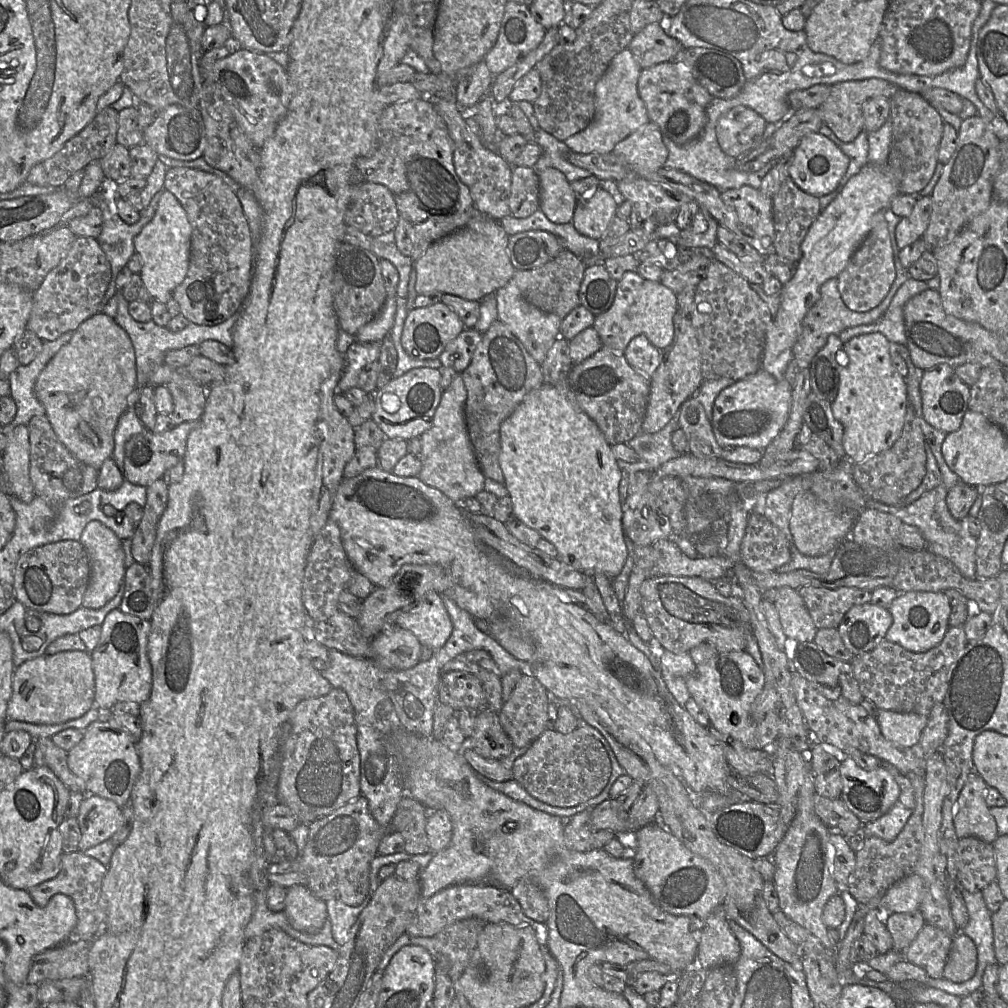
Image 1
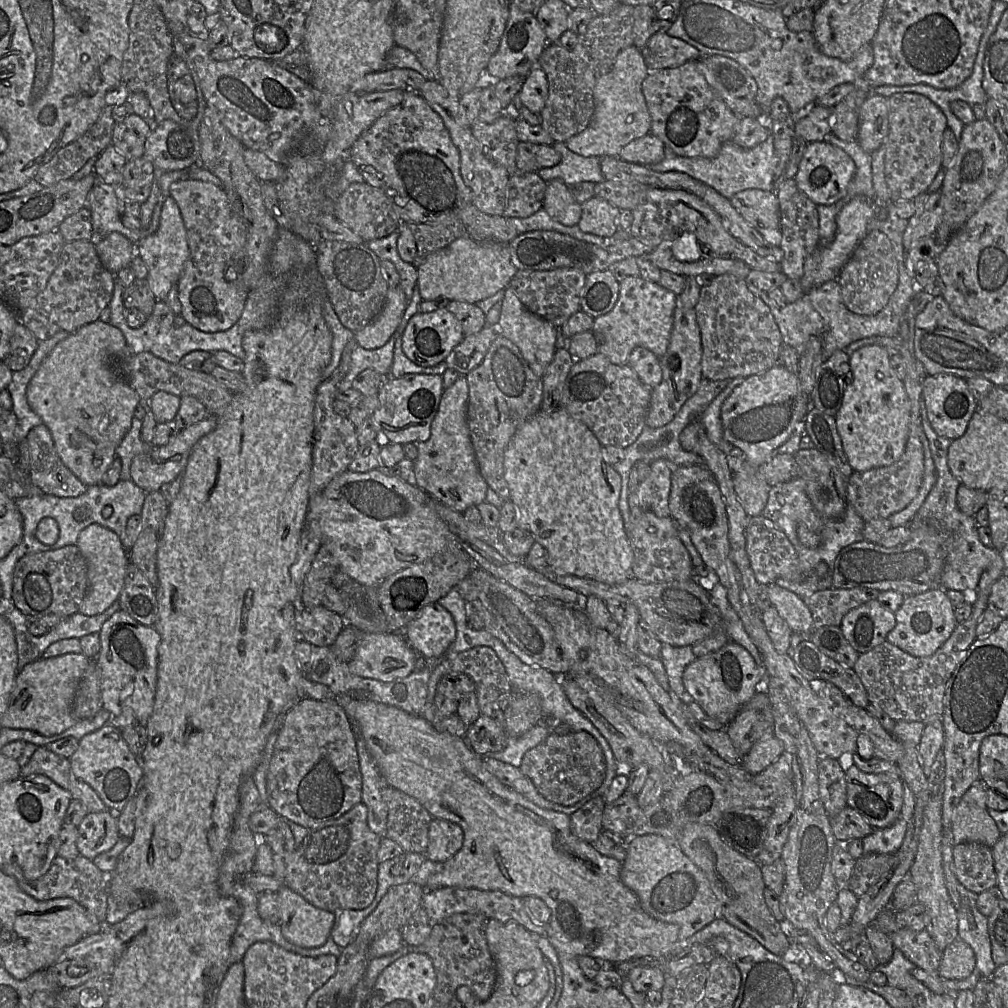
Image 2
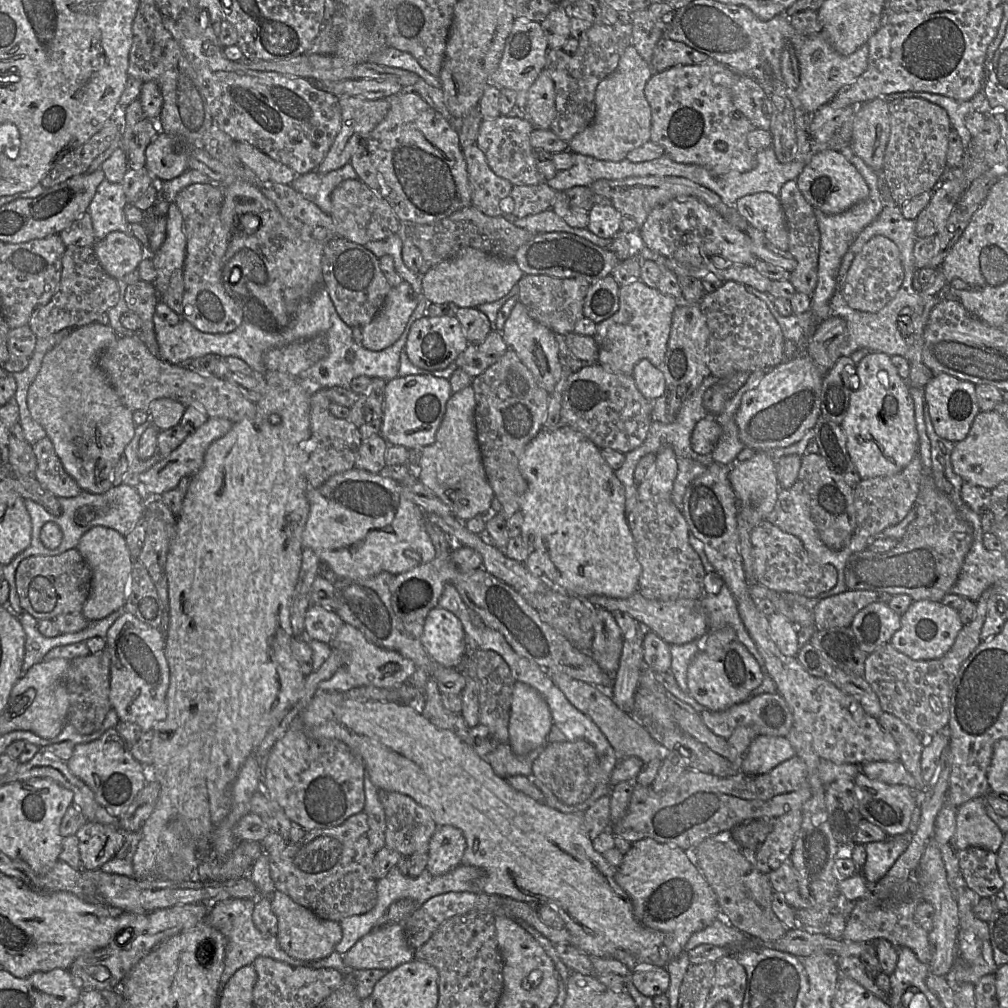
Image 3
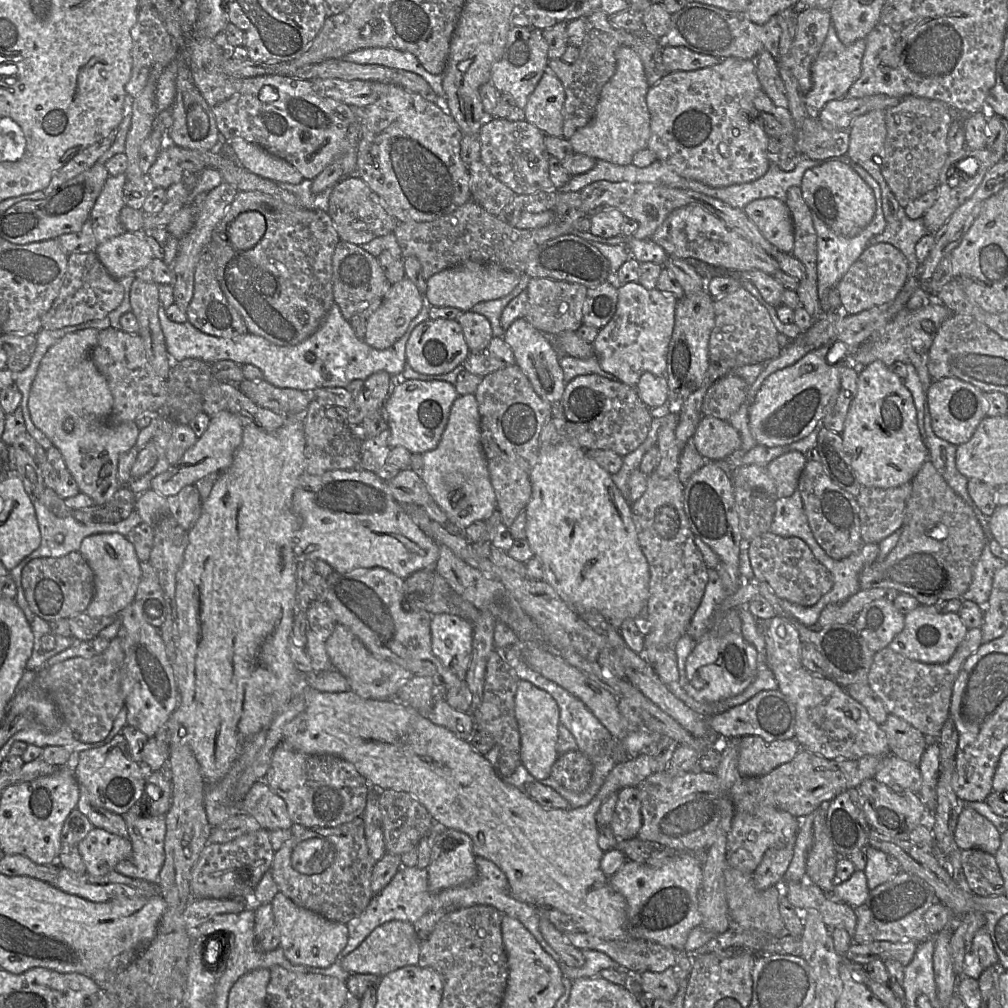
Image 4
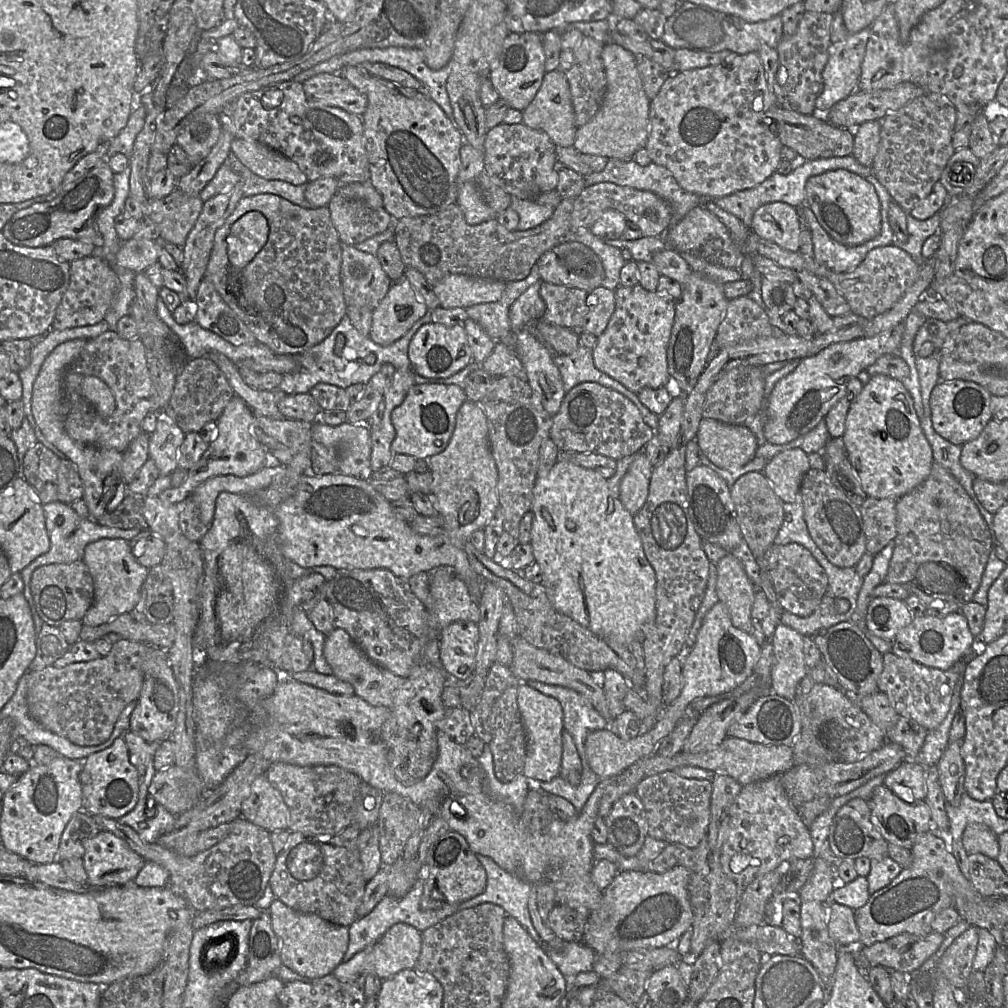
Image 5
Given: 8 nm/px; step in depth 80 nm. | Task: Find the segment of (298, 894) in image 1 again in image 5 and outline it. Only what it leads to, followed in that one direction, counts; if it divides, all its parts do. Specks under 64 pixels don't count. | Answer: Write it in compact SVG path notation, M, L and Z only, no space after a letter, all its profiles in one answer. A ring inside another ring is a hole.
M275 898L269 909L272 928L280 943L281 960L297 974L320 978L333 973L349 946L349 927L333 924L317 914L294 910Z

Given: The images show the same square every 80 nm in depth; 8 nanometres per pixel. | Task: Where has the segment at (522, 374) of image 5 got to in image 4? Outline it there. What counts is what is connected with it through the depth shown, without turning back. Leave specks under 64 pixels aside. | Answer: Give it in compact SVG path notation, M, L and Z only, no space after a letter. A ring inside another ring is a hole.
M493 336L485 349L470 351L461 365L473 374L485 376L515 363L514 353L503 337Z

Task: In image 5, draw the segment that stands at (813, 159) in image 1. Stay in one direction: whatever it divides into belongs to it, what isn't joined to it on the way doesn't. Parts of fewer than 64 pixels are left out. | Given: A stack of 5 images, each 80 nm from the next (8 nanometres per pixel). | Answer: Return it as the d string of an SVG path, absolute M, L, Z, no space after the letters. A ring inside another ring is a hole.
M837 169L810 177L805 188L806 206L834 240L847 246L857 246L880 234L881 203L874 186L865 178Z

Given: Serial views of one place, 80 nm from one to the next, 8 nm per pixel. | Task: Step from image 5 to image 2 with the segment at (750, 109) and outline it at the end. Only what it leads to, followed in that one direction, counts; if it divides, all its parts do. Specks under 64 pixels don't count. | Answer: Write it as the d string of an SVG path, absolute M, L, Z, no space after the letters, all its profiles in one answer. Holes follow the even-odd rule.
M690 61L681 66L674 68L661 69L651 71L642 83L642 92L645 97L645 101L651 116L651 132L654 136L659 138L666 146L670 147L671 150L678 156L682 157L705 157L714 158L718 155L721 147L724 143L732 140L733 136L737 131L737 125L740 122L741 117L735 114L719 97L719 95L709 86L705 76L699 69L699 61Z

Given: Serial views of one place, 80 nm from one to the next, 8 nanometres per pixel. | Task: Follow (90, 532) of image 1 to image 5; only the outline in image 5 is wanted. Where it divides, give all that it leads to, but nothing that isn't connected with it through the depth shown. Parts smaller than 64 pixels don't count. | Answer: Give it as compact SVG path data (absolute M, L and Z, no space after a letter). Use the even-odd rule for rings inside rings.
M103 538L91 542L84 549L83 561L94 582L94 602L82 619L83 624L95 627L129 613L142 595L142 586L148 573L148 569L134 558L129 541Z

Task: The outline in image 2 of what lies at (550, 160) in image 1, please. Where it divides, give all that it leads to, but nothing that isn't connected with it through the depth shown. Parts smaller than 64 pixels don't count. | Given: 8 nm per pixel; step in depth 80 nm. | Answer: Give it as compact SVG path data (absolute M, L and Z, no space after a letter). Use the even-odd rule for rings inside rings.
M555 141L552 147L561 155L561 161L553 167L542 167L538 170L538 175L544 181L561 179L568 186L586 181L595 184L606 181L600 167L601 158L574 153L564 142Z

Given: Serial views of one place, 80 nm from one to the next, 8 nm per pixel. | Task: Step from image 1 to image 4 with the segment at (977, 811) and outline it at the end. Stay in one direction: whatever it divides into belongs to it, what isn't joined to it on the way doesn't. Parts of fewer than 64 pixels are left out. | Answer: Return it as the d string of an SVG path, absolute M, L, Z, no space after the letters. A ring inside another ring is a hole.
M963 806L957 820L955 842L960 850L976 848L995 856L1000 847L1001 833L986 817Z

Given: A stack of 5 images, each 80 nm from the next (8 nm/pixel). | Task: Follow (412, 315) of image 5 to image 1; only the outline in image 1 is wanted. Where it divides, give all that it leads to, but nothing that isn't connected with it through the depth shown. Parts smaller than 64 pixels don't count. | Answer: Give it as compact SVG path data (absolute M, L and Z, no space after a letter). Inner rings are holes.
M387 296L383 308L372 321L359 329L355 340L360 343L381 342L390 334L395 322L397 297Z

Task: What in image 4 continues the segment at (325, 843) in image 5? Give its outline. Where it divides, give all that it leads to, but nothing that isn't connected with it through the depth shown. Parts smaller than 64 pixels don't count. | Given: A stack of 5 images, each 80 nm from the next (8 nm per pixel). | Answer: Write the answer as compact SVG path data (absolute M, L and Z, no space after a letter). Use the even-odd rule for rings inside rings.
M361 816L336 827L306 829L274 852L271 874L278 890L296 905L326 919L346 924L358 917L373 898L372 859Z

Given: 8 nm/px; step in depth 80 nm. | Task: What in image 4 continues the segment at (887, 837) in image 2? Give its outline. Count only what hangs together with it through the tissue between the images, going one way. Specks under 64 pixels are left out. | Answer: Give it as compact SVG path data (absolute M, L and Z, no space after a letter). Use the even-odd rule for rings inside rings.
M868 846L865 849L867 864L864 874L869 890L889 881L901 870L899 861L892 855Z

